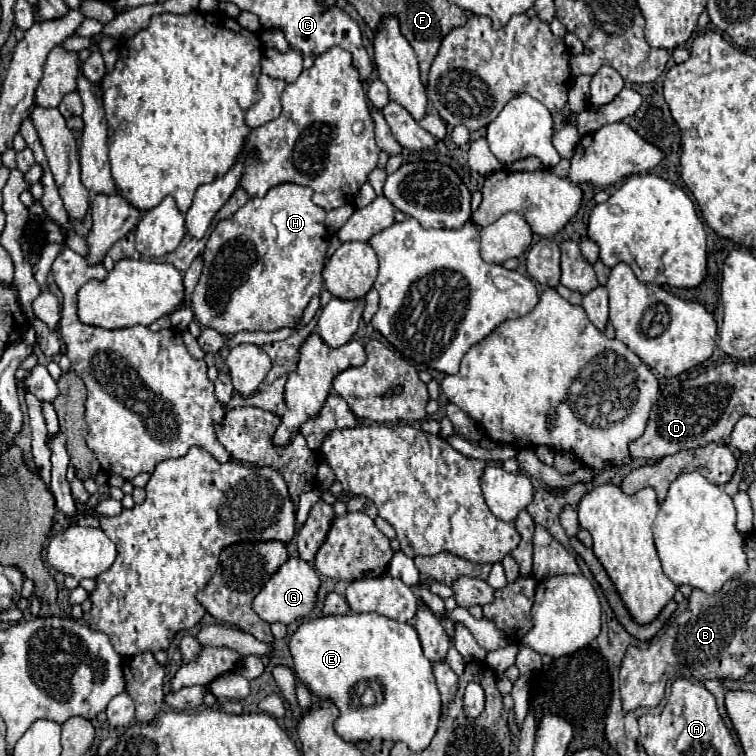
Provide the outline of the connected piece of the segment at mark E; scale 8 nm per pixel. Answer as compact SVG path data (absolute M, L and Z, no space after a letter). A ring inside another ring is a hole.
M348 613L348 615L328 615L328 617L320 617L320 619L314 619L314 621L306 621L298 627L298 631L292 635L290 639L290 651L292 651L292 659L294 659L294 669L296 669L296 677L300 681L304 681L308 685L308 689L312 693L316 693L318 697L328 697L332 699L338 709L340 709L340 717L336 719L336 733L344 739L344 741L350 741L350 743L356 743L356 741L372 741L372 739L388 739L388 741L404 741L412 751L424 751L434 733L436 733L436 727L438 727L438 721L440 721L440 709L442 709L442 697L438 693L438 687L436 687L436 681L434 681L434 675L432 675L432 665L430 661L424 657L422 653L422 647L420 647L420 641L418 641L418 633L414 629L412 623L398 623L398 621L392 621L384 615L378 615L378 613ZM372 681L378 681L378 695L376 695L376 703L370 705L370 707L364 707L360 703L362 695L366 693L366 689L370 687Z

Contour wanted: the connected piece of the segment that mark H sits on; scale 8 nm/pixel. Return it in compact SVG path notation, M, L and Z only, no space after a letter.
M282 183L282 185L272 187L266 193L266 197L262 197L262 199L260 197L250 197L248 203L244 207L240 207L230 219L220 221L214 227L214 231L210 233L208 241L206 241L206 249L202 253L202 259L204 259L202 275L200 275L200 281L198 281L198 285L196 285L194 293L192 293L192 311L194 311L194 317L198 319L198 323L202 327L216 329L224 337L228 333L234 335L238 331L276 331L276 329L282 329L282 327L288 327L288 325L296 325L296 321L302 317L302 311L308 305L308 301L314 295L320 295L320 291L322 291L322 267L324 267L326 249L328 249L328 231L326 231L324 219L326 219L326 211L312 203L312 189L302 187L302 185Z

